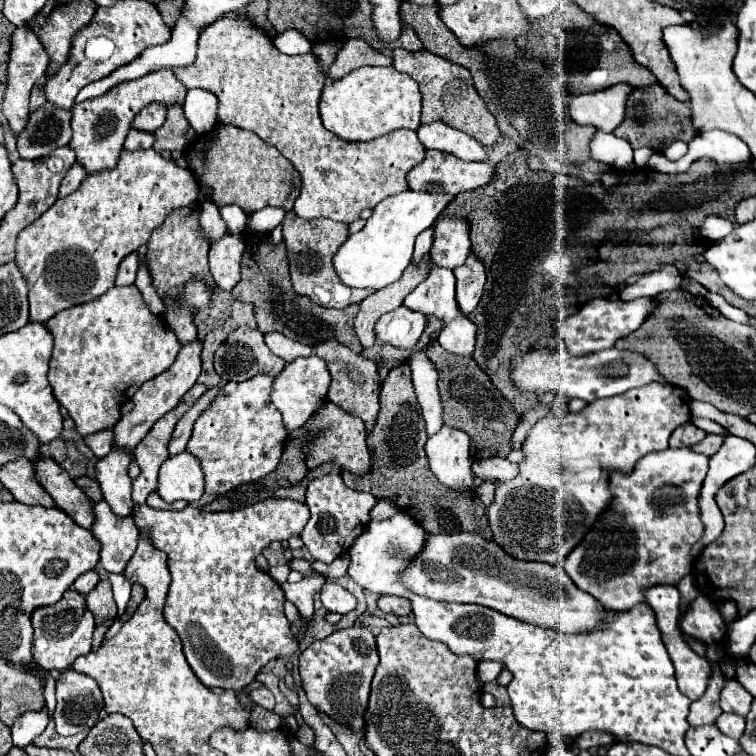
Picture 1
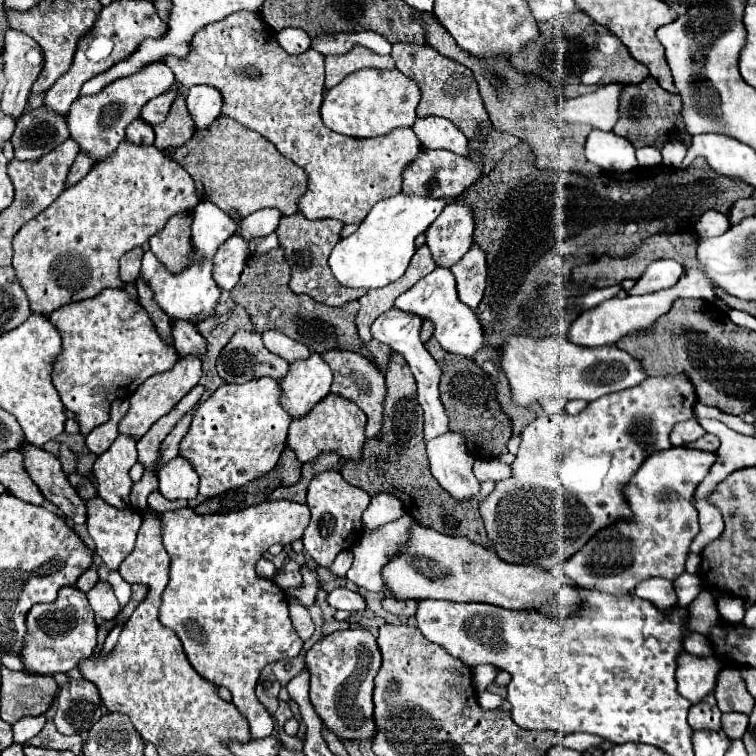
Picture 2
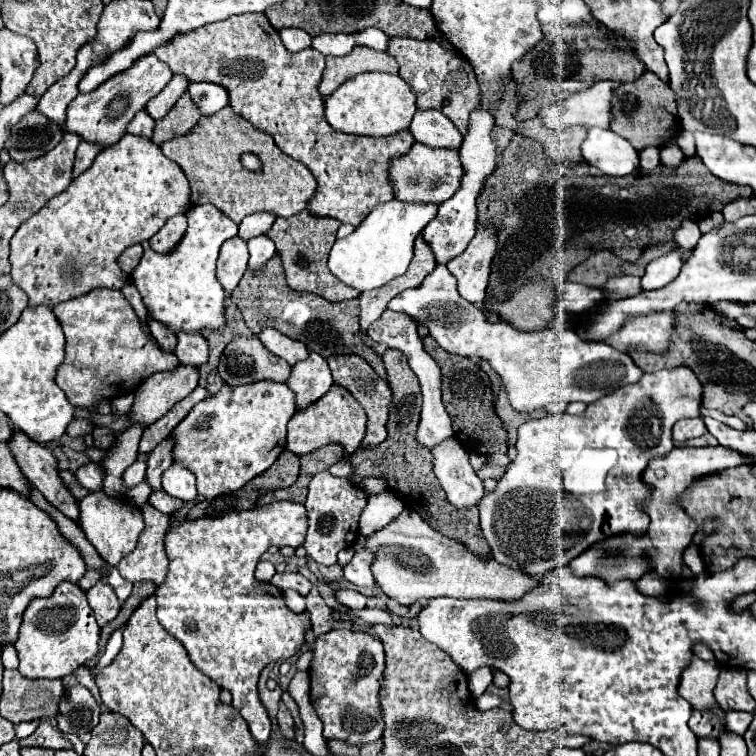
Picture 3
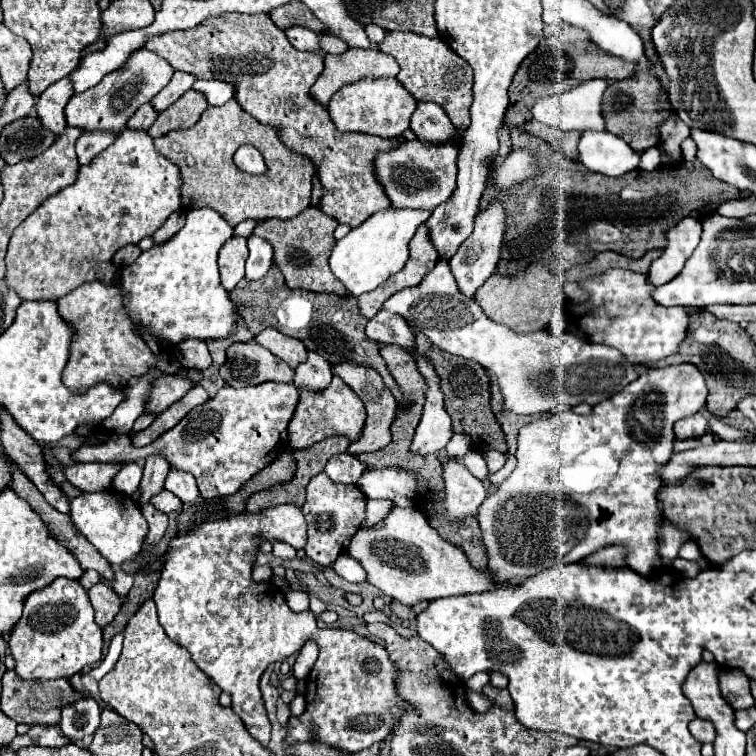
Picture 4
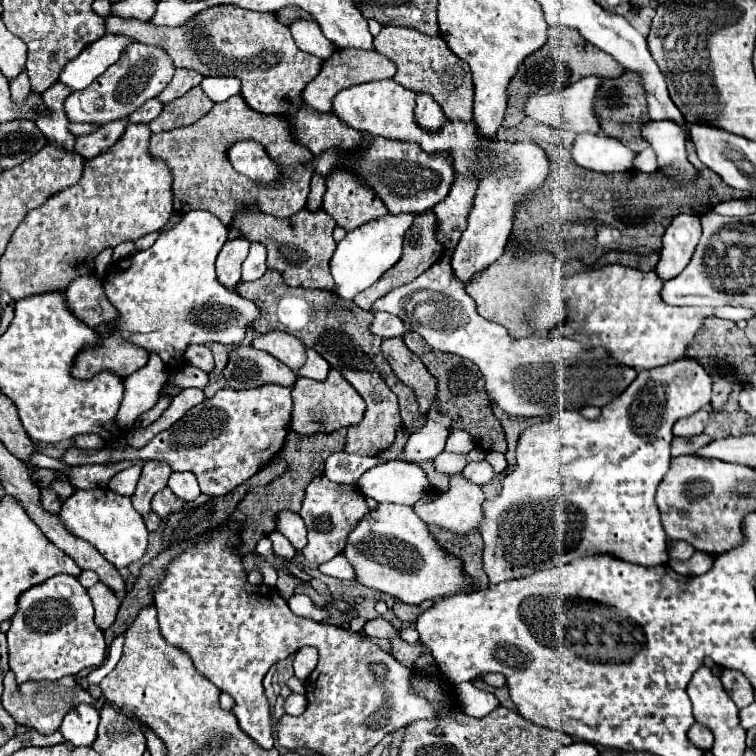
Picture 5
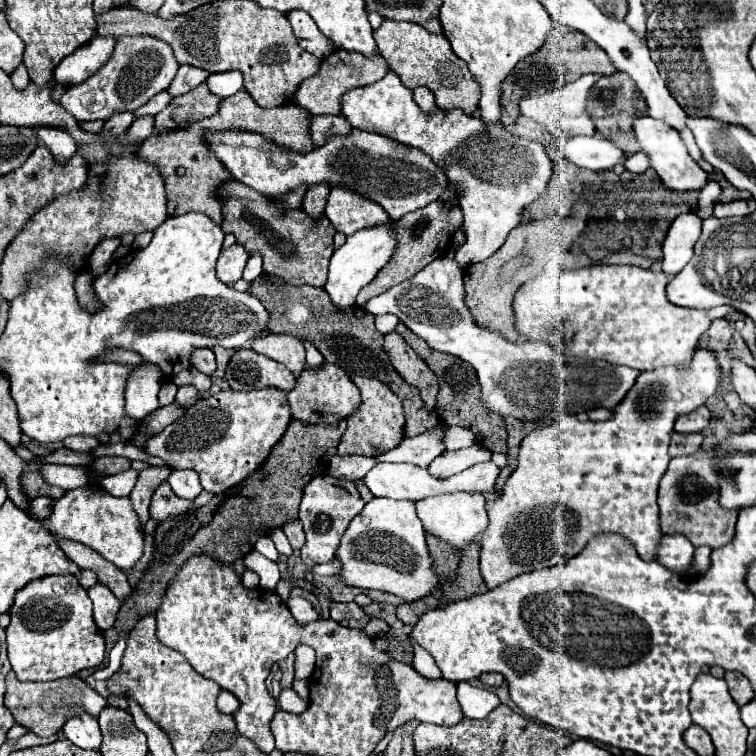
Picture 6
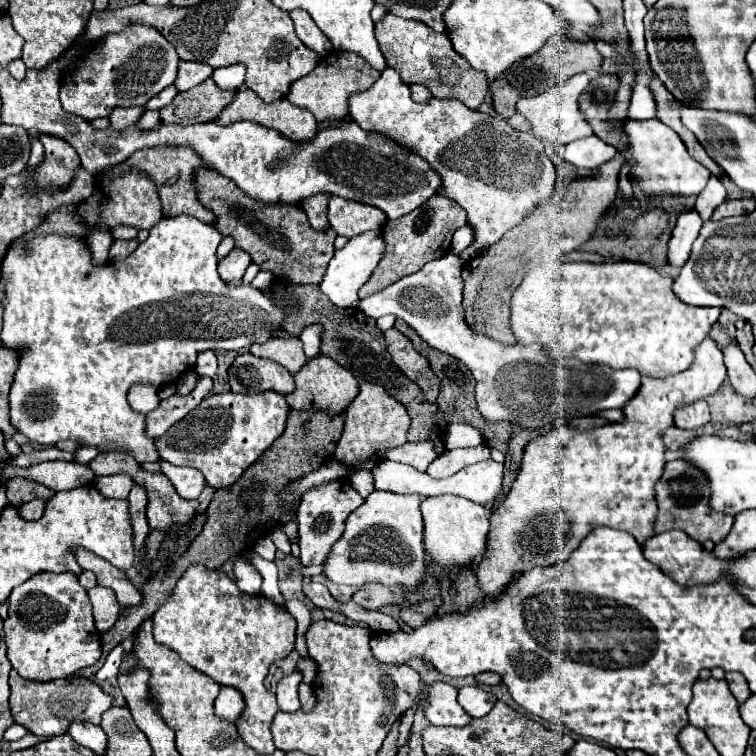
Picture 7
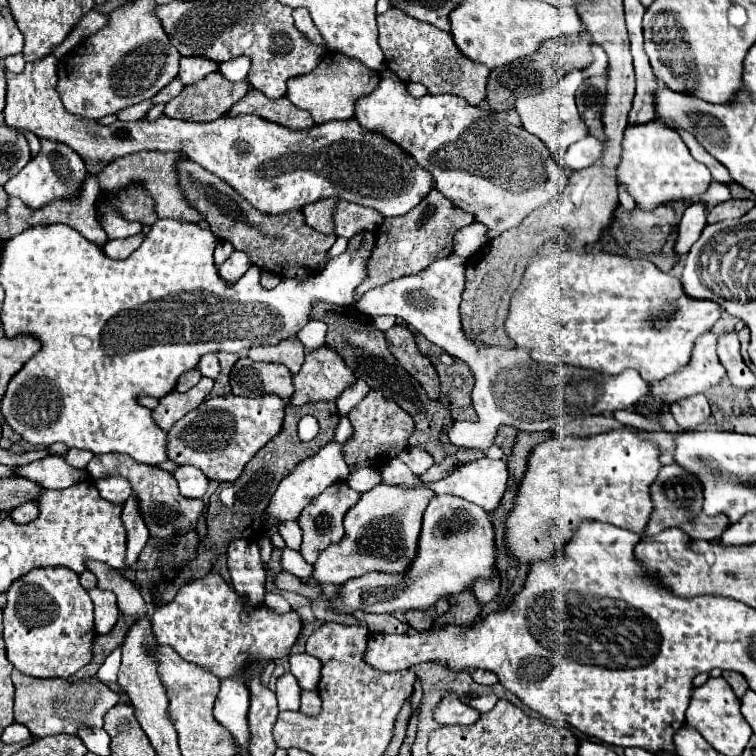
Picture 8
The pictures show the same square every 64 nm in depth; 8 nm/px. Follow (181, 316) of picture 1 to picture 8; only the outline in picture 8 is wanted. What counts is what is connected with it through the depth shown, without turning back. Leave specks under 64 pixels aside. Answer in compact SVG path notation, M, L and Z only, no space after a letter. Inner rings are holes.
M206 354L206 356L202 356L200 362L198 362L198 368L200 368L202 376L208 376L208 378L212 378L212 380L220 374L220 364L218 364L216 354Z

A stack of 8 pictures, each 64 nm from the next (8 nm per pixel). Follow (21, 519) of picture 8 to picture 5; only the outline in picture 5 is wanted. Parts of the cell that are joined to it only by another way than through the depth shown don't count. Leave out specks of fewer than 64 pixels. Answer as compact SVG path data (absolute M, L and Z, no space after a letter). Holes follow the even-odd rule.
M42 490L42 494L40 494L40 504L44 506L44 510L48 510L50 514L56 514L58 510L60 510L60 504L62 504L62 500L52 492L52 490Z

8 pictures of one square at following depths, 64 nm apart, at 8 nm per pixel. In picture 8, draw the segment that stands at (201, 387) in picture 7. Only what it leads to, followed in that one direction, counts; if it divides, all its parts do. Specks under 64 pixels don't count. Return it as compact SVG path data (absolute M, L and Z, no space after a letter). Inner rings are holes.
M202 378L192 390L180 394L180 392L170 392L164 398L160 398L160 404L154 408L152 416L158 422L160 428L170 430L182 416L186 416L190 410L198 408L204 398L212 392L214 382L210 378Z

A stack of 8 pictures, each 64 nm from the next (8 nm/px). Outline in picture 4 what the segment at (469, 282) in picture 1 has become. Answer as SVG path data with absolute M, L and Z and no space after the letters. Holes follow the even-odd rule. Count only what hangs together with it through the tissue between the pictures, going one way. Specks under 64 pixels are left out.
M492 200L486 210L480 210L476 214L474 232L466 238L466 242L460 244L458 252L450 258L452 274L454 274L458 288L464 296L472 298L476 288L484 284L484 278L488 278L496 270L496 264L500 260L500 252L502 252L504 234L506 234L506 210L504 210L500 200Z

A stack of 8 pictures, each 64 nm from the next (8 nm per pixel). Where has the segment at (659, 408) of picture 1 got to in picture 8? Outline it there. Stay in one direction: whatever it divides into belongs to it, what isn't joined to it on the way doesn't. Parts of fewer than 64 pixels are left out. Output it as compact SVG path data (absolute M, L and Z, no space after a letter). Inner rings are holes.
M708 332L696 340L692 350L692 360L684 370L650 384L652 398L660 398L668 408L672 402L680 398L688 398L694 394L706 394L710 386L716 386L726 374L724 366L716 356L716 334ZM632 426L610 430L592 438L568 438L552 436L550 440L536 446L528 458L528 470L520 484L516 506L506 518L506 542L510 554L518 562L538 562L556 556L562 546L572 538L580 520L612 522L614 526L642 534L652 512L648 488L652 478L658 476L662 464L658 462L660 450L654 442L648 442L632 434ZM494 576L492 580L486 580L486 582L476 582L476 586L472 588L472 592L476 594L476 600L480 604L492 602L498 596L498 590L500 590L500 578L498 576Z

